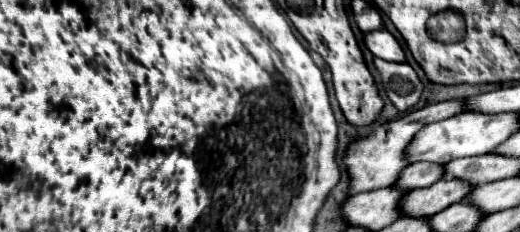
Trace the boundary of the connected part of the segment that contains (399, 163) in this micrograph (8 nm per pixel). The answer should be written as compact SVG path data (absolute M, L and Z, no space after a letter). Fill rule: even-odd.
M452 99L452 101L444 101L444 103L434 103L434 105L426 105L418 111L412 111L408 115L402 115L400 119L392 121L386 127L376 127L368 137L354 141L348 147L348 155L344 159L352 183L350 183L350 195L354 193L362 193L362 191L376 191L382 187L390 187L392 183L396 183L396 179L400 177L400 173L404 171L404 167L412 165L408 163L408 155L404 155L404 147L410 143L412 135L416 135L416 131L420 131L420 127L426 127L428 123L436 123L440 119L448 119L456 113L464 113L464 107L460 107L460 103L464 103L464 99Z

